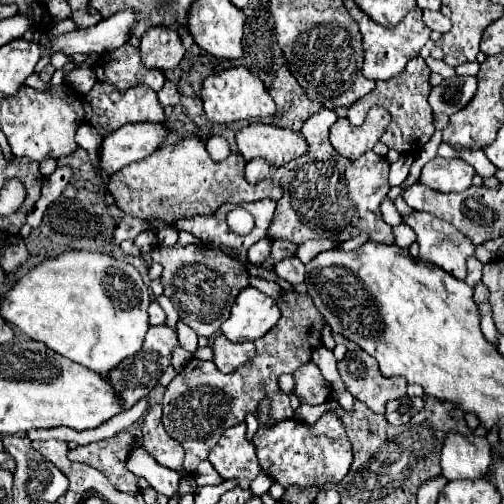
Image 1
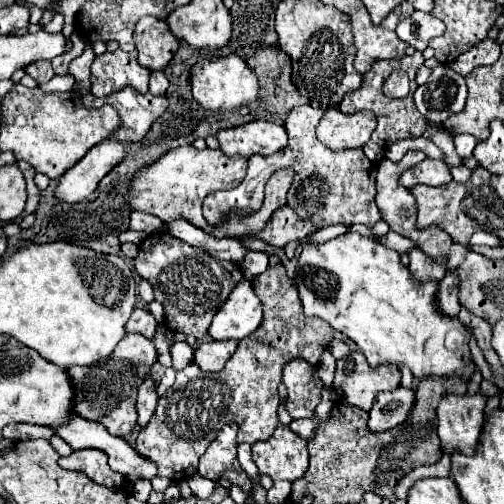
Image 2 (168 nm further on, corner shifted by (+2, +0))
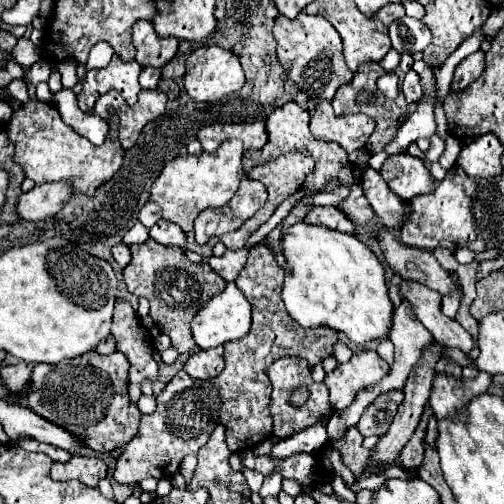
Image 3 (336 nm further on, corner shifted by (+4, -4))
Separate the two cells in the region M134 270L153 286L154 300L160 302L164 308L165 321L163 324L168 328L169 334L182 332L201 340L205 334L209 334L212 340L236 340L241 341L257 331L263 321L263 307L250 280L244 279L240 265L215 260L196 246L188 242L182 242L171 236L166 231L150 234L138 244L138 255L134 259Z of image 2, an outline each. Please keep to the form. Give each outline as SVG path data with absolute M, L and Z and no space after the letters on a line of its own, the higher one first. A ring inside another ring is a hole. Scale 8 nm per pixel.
M166 231L150 234L138 244L134 263L135 272L153 286L154 300L163 305L163 324L169 334L190 334L196 341L208 333L213 316L223 306L235 285L244 279L240 265L215 260L201 248L182 242Z
M250 280L238 282L223 306L213 316L208 334L212 340L241 341L257 331L263 321L263 307Z

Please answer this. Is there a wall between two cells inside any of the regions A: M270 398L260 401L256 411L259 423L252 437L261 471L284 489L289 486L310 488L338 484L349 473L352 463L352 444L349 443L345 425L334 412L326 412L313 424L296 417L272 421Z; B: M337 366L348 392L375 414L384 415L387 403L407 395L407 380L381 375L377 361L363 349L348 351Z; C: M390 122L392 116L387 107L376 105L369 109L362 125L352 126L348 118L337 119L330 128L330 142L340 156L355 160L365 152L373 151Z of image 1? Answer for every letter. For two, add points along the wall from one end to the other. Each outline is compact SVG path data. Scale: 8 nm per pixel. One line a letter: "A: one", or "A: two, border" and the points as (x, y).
A: one
B: one
C: one

